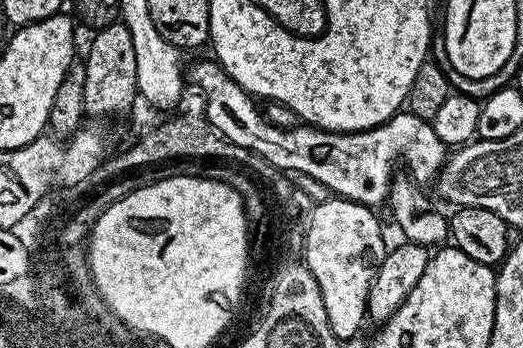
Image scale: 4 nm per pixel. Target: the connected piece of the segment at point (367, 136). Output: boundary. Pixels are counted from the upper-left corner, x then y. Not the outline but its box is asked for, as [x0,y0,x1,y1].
[189,61,449,208]

